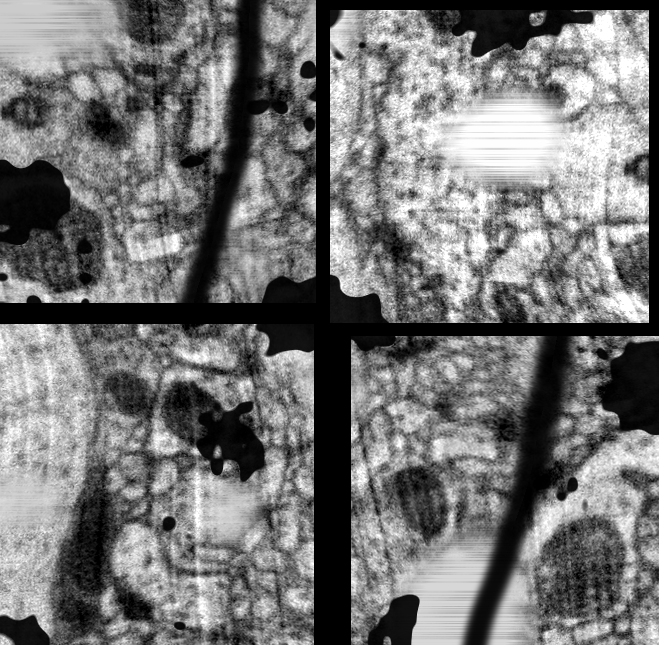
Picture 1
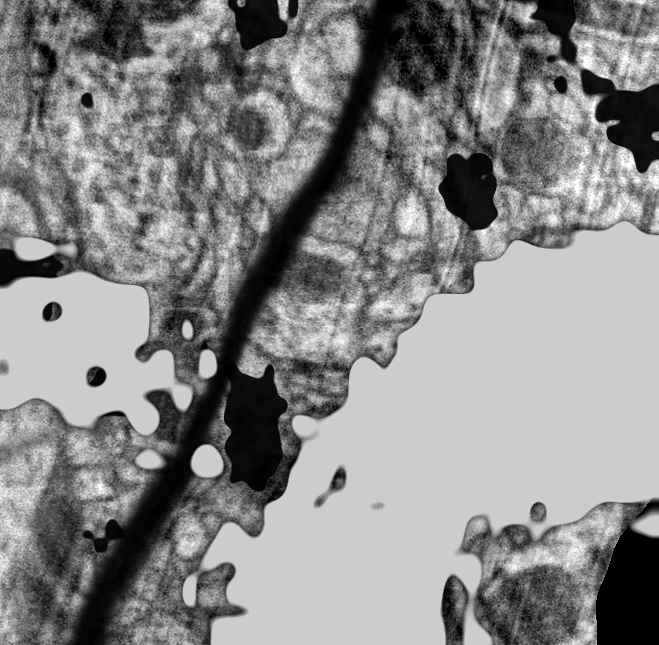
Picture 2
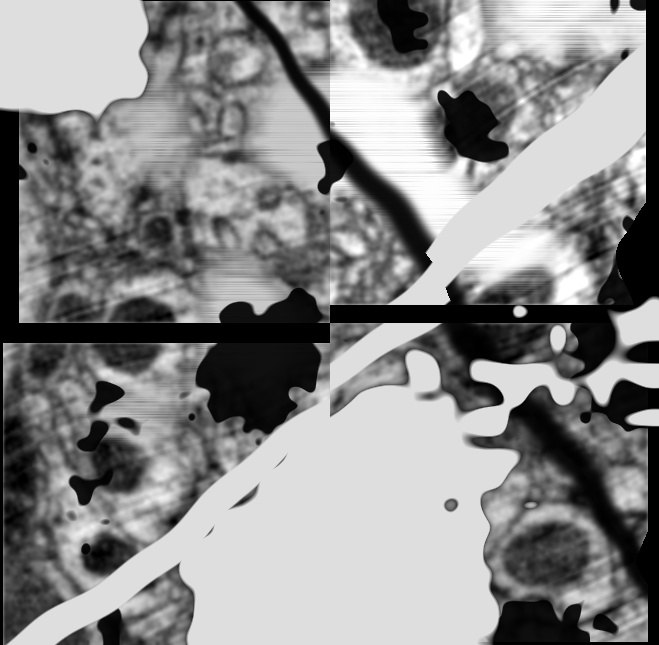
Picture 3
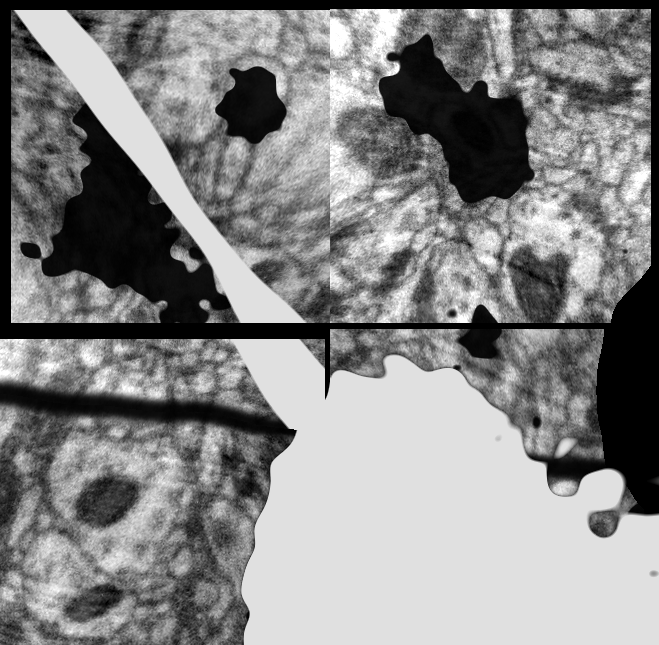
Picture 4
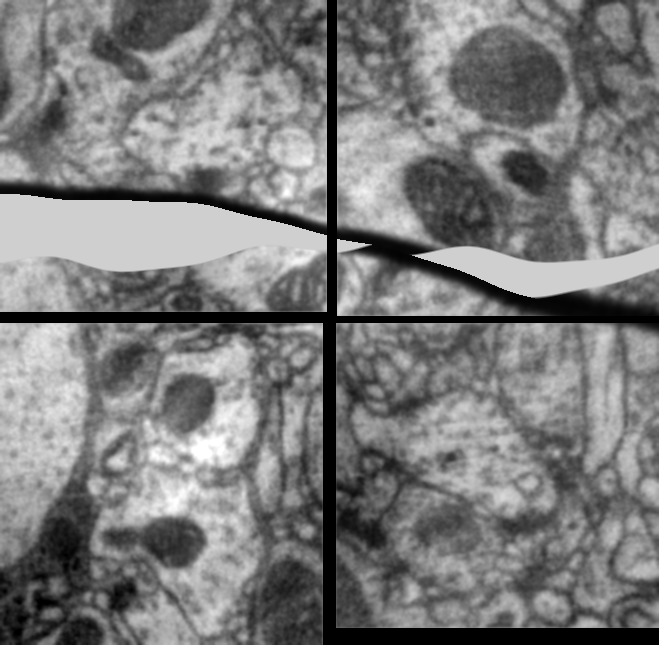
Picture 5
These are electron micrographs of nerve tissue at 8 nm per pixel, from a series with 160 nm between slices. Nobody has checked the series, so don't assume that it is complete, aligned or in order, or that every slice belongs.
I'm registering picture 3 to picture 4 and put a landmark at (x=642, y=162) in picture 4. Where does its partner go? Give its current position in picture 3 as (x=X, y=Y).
(x=640, y=189)

